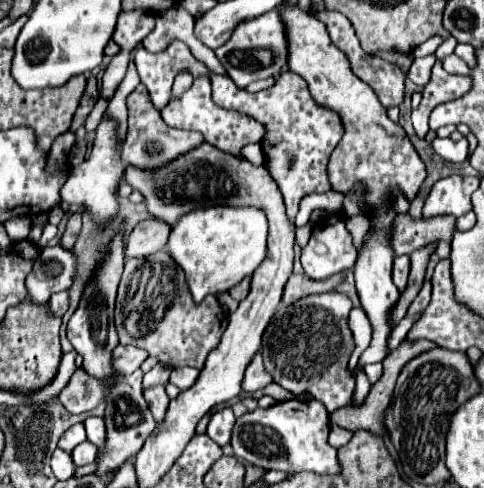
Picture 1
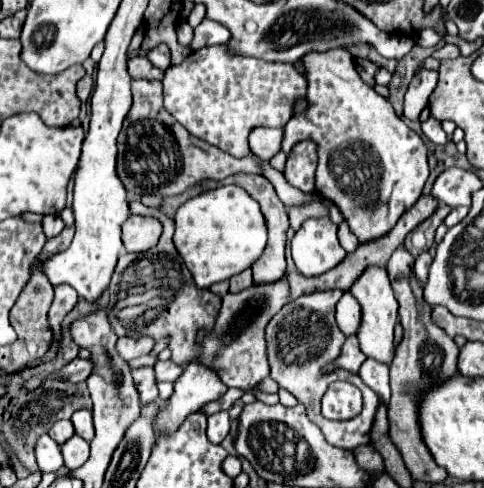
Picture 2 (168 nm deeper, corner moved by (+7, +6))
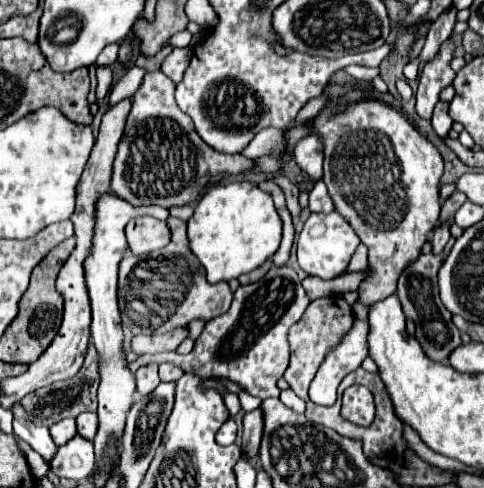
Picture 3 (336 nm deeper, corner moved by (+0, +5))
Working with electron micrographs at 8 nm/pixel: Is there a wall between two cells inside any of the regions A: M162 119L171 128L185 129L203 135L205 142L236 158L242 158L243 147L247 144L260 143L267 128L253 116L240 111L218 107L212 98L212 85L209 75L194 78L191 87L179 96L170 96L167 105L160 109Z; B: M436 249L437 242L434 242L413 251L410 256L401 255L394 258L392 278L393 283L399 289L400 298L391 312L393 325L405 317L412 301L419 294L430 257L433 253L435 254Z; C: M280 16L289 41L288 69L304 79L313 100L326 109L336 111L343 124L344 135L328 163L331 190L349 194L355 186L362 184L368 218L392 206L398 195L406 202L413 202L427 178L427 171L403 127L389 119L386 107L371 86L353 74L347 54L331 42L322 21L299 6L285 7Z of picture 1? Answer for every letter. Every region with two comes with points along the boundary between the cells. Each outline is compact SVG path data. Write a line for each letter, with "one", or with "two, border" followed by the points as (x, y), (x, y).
A: one
B: two, border (410, 256), (406, 287), (400, 292)
C: one

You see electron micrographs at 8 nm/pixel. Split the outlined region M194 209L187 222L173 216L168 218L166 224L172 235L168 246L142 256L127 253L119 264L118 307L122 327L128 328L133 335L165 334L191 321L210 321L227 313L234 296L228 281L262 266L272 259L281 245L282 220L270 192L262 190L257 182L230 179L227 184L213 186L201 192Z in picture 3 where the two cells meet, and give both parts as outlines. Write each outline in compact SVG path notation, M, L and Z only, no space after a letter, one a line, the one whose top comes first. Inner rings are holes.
M230 179L227 184L219 184L201 192L200 198L194 204L194 214L186 222L188 240L191 250L206 270L207 281L215 284L221 281L239 279L242 274L262 266L272 259L282 240L282 220L277 213L270 192L262 190L257 182L240 182Z
M170 216L166 224L170 226L172 235L168 246L150 252L147 255L135 256L127 253L118 268L118 307L122 327L129 329L133 335L159 335L189 325L191 321L210 321L227 313L231 307L234 292L228 282L211 284L207 281L206 270L195 257L188 240L187 224L184 220Z

